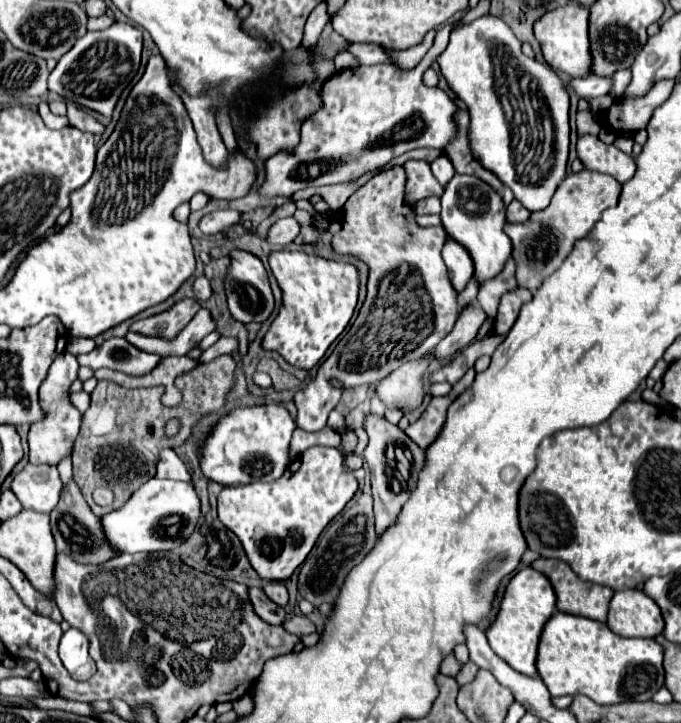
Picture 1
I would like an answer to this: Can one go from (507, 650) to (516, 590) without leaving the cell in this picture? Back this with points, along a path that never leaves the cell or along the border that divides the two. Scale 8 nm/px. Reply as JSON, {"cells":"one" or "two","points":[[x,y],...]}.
{"cells":"one","points":[[524,622]]}

